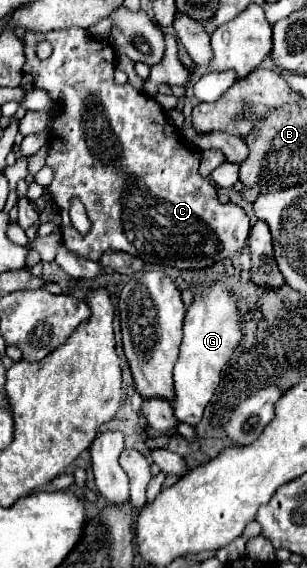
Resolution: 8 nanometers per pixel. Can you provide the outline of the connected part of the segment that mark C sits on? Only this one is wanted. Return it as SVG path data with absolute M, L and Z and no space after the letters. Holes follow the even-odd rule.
M77 27L49 33L25 33L23 43L27 57L23 71L33 73L35 87L49 91L49 95L61 103L59 117L49 135L51 151L47 165L55 173L49 193L61 209L61 237L65 249L93 261L97 261L103 251L123 251L143 259L147 265L203 269L245 247L251 229L245 211L233 203L219 203L217 189L209 179L201 179L197 173L201 155L193 153L181 139L177 127L165 121L165 111L155 99L141 95L131 83L119 85L113 81L115 51L109 43L95 41L87 35L87 29ZM41 41L49 41L53 47L47 59L35 57L35 49ZM71 197L79 197L87 209L91 231L85 235L69 221Z

